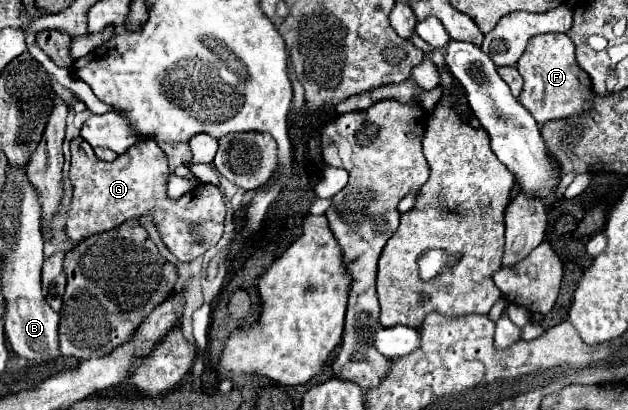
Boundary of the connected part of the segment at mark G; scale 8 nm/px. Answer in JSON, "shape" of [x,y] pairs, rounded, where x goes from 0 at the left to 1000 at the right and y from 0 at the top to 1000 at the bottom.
{"shape":[[[119,337],[113,341],[110,434],[116,444],[116,493],[113,517],[107,522],[107,576],[113,585],[132,585],[154,566],[170,566],[199,537],[240,522],[250,566],[272,620],[288,639],[304,639],[339,605],[355,571],[361,507],[352,459],[314,454],[282,488],[269,483],[266,376],[247,351],[247,341],[218,346],[180,395],[164,395],[132,337]]]}

